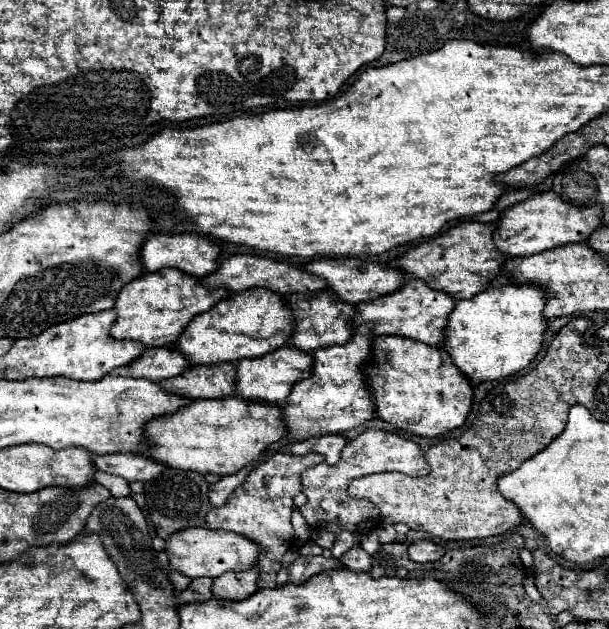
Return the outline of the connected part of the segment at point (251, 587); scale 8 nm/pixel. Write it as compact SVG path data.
M247 569L247 571L227 571L213 579L213 597L219 599L247 599L257 591L257 579L259 569Z

